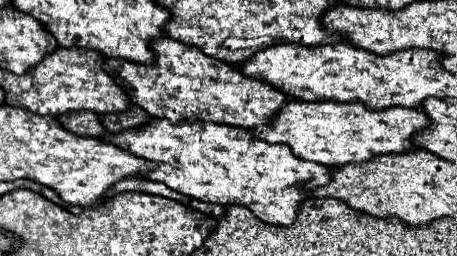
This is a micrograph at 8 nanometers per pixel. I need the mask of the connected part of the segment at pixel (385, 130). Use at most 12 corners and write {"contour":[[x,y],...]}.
{"contour":[[290,101],[250,133],[326,167],[412,151],[418,109]]}

